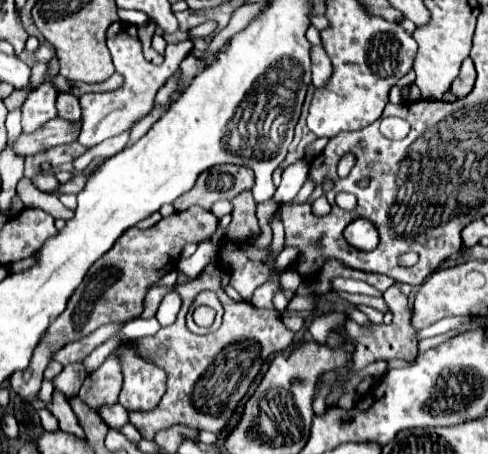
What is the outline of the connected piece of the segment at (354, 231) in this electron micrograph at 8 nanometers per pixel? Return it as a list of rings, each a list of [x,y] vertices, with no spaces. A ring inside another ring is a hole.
[[[357,219],[345,229],[345,239],[357,249],[371,251],[379,243],[377,229],[367,219]]]

